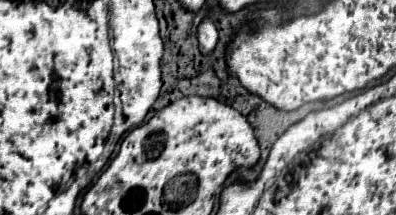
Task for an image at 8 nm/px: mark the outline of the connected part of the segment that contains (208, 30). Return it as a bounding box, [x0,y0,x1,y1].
[197,20,219,56]

